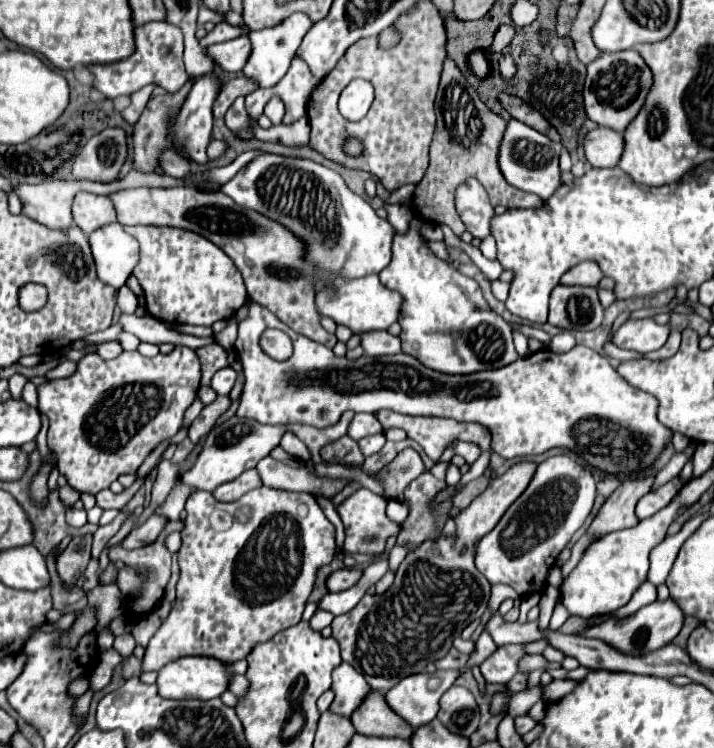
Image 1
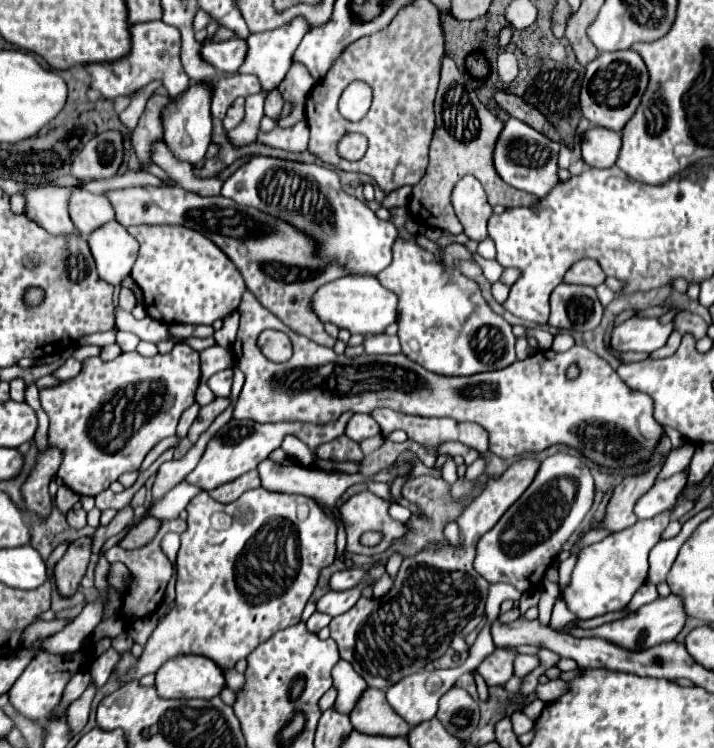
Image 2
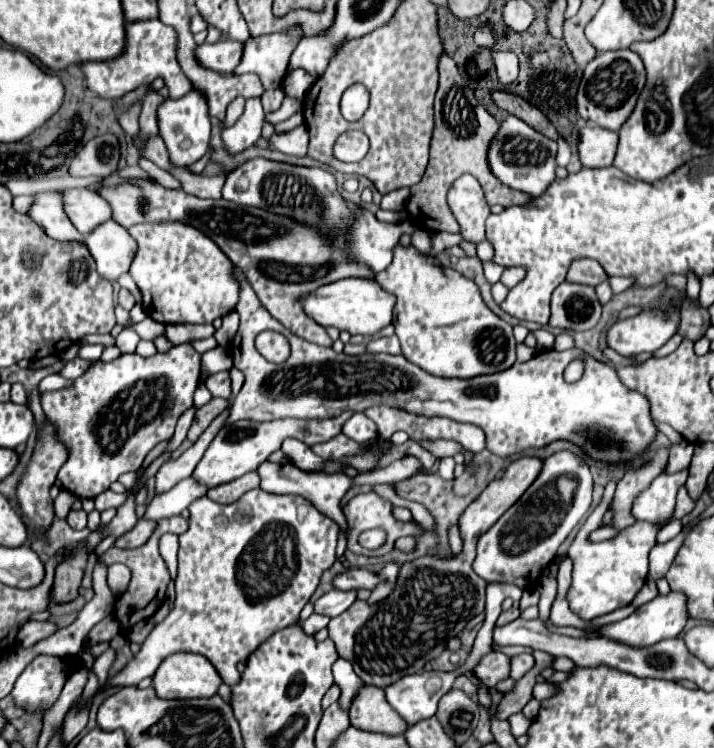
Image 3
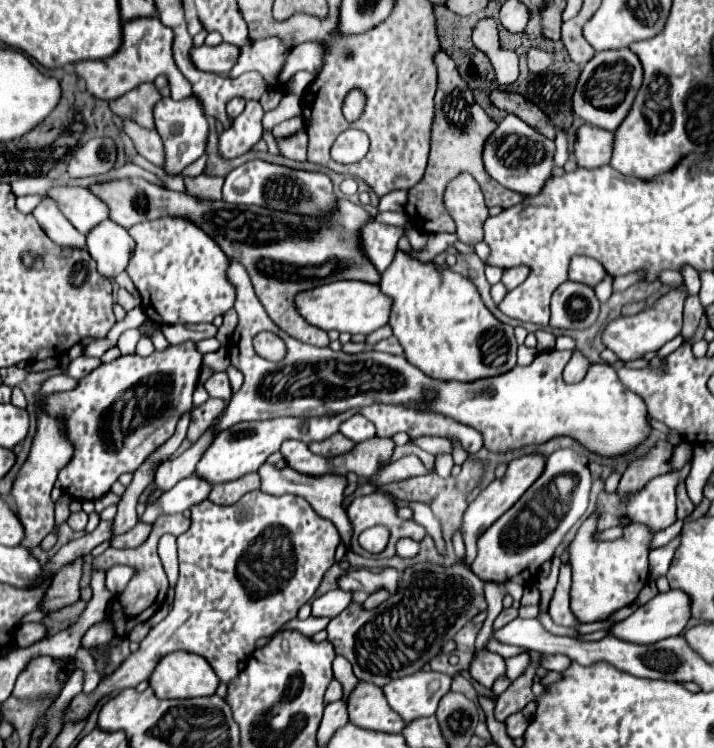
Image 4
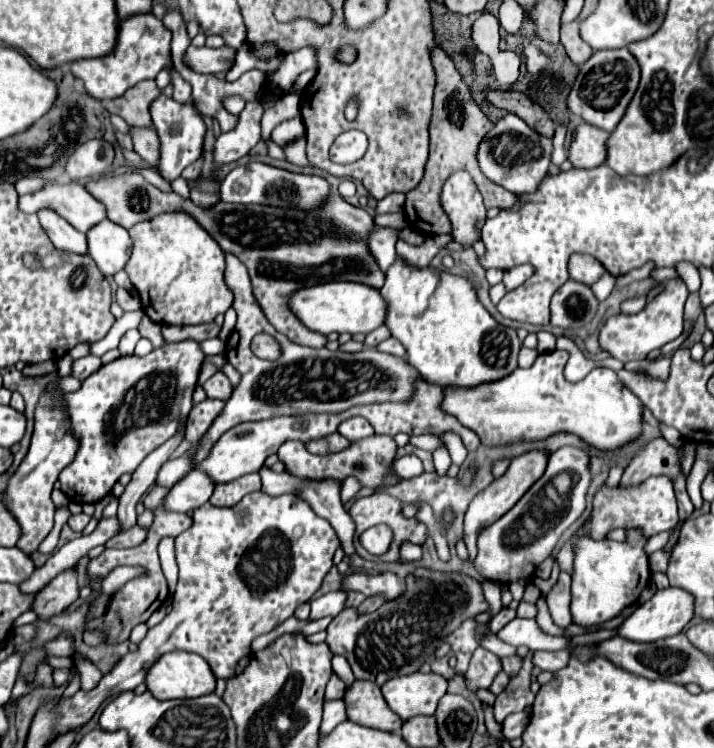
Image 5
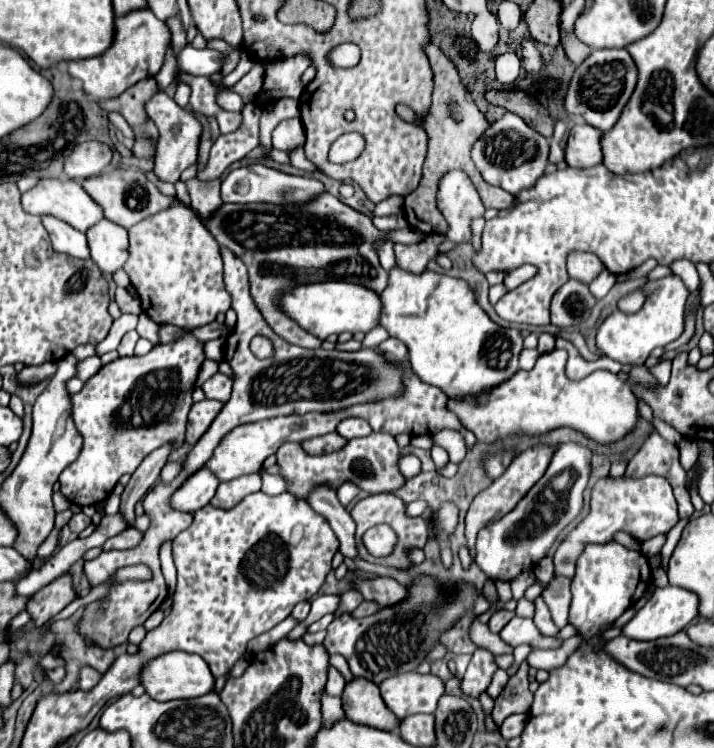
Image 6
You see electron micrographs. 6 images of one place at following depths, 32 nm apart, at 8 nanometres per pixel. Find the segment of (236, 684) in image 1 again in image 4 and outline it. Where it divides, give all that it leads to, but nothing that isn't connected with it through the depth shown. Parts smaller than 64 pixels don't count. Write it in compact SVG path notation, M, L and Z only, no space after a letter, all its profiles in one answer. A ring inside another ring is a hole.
M254 490L232 506L216 506L210 500L196 504L192 508L192 526L178 536L176 544L180 578L176 584L172 610L148 632L148 636L140 642L138 652L132 652L110 676L104 676L92 694L80 692L70 700L68 708L64 710L62 724L86 720L102 698L118 694L126 688L136 688L152 674L162 656L176 650L204 656L222 682L234 680L238 676L238 662L246 660L254 652L256 640L280 630L296 616L298 608L314 596L322 576L334 564L334 552L340 544L340 536L330 520L318 516L304 498L294 494L270 496Z

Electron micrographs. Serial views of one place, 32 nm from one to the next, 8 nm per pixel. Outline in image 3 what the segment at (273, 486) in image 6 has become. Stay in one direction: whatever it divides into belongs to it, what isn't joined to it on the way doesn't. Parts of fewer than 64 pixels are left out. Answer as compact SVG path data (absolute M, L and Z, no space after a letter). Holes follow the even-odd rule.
M264 462L260 464L258 468L258 474L262 478L262 484L260 488L270 492L270 494L298 494L298 496L304 496L308 502L312 502L312 506L316 506L316 510L320 510L324 516L328 516L330 520L334 520L338 524L338 528L342 532L348 530L346 526L346 516L342 512L342 506L340 506L340 500L344 498L346 490L350 486L354 486L354 480L348 478L346 474L326 474L326 472L318 472L318 474L310 474L310 472L302 472L298 470L296 466L292 464L272 464L272 462Z

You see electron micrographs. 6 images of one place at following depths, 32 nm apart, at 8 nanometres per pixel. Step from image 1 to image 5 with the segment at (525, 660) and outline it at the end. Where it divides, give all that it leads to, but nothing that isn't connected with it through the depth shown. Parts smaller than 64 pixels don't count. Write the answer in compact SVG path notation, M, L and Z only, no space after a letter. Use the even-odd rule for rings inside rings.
M508 656L508 658L500 658L500 662L502 662L502 670L508 674L508 676L516 676L518 674L518 670L520 670L520 664L522 664L522 660L520 658L516 658L516 656Z

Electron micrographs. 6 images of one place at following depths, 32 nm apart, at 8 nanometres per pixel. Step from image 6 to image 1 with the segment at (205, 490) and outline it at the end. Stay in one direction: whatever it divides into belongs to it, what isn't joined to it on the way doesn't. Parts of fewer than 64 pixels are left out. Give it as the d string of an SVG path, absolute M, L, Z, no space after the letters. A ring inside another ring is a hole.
M176 484L172 488L172 492L166 496L166 500L154 510L154 514L166 516L168 520L180 520L180 512L184 510L184 504L188 500L188 496L194 492L196 488L186 488L184 484Z

